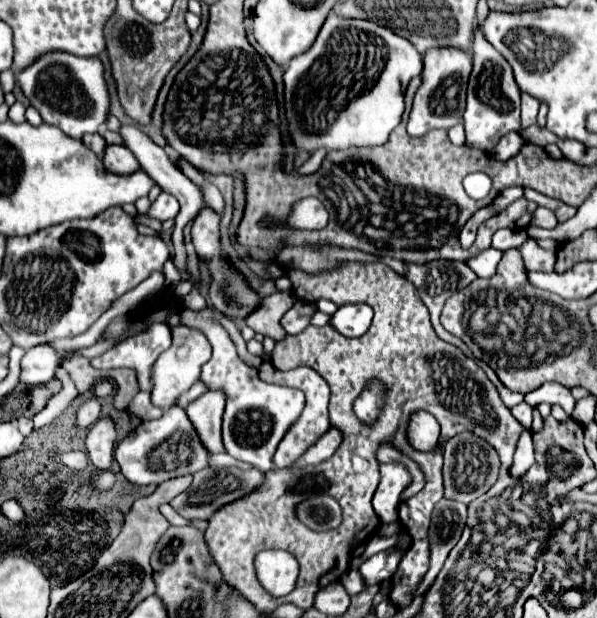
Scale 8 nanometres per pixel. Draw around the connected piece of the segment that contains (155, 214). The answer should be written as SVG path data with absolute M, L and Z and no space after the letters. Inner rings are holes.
M161 190L159 194L159 200L155 200L149 208L149 216L151 218L157 218L157 220L169 220L169 218L175 218L179 212L179 202L175 196L171 196L169 192Z

